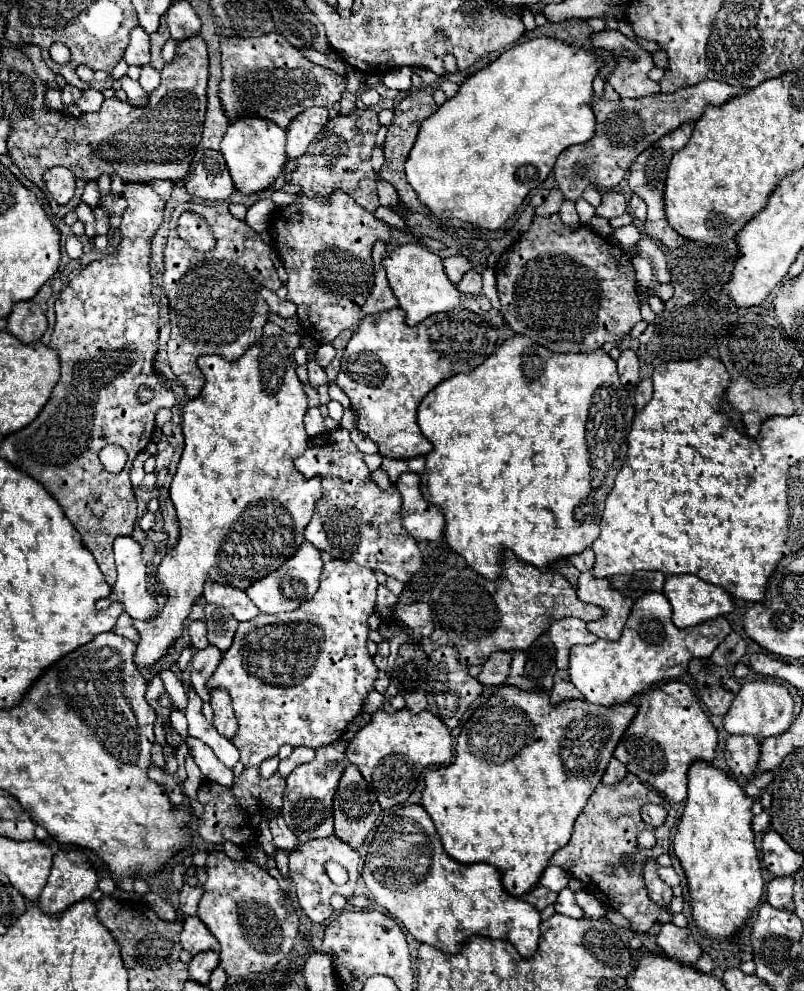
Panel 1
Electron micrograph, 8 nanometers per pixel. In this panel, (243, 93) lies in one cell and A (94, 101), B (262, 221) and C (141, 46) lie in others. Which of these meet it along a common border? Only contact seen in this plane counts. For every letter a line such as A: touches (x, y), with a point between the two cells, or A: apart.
A: apart
B: apart
C: apart

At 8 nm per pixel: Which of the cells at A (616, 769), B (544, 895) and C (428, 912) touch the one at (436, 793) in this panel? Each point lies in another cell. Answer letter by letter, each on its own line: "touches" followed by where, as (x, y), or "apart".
A: touches (606, 768)
B: touches (530, 889)
C: touches (463, 862)

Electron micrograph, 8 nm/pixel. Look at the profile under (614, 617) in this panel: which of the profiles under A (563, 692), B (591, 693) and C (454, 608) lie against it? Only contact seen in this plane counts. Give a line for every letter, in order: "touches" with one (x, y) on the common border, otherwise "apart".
A: apart
B: touches (622, 629)
C: touches (592, 604)

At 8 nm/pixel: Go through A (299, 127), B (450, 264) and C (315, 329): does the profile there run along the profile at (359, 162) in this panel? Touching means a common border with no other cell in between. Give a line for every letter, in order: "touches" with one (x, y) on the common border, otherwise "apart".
A: touches (314, 139)
B: apart
C: touches (342, 192)

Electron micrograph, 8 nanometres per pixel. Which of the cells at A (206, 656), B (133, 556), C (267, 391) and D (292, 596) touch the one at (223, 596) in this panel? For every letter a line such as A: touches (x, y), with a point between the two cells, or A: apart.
A: apart
B: apart
C: touches (222, 584)
D: touches (253, 602)

